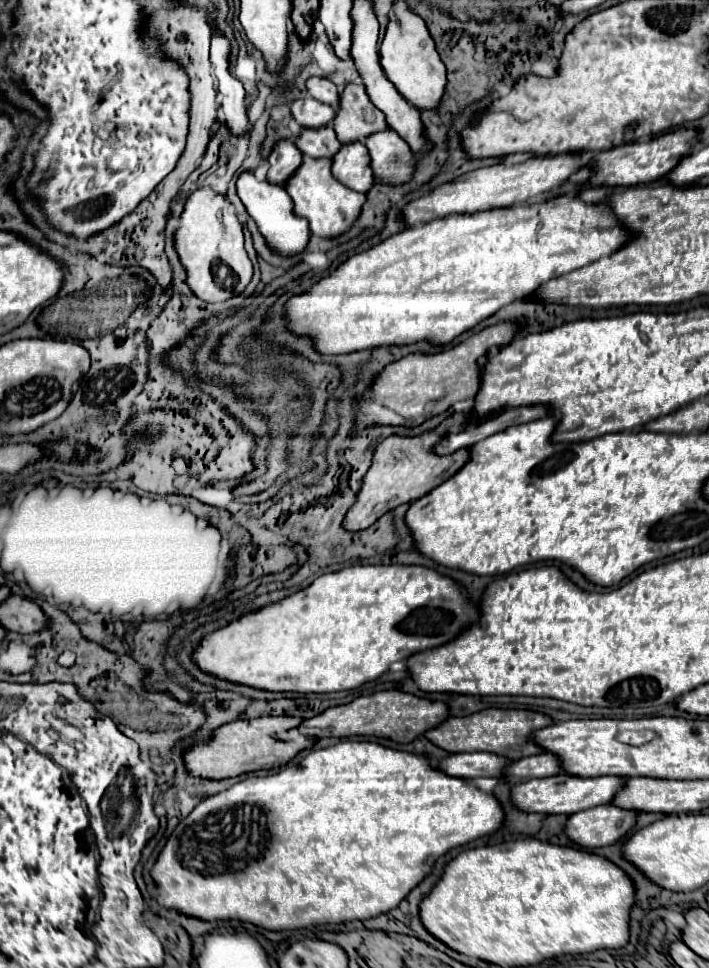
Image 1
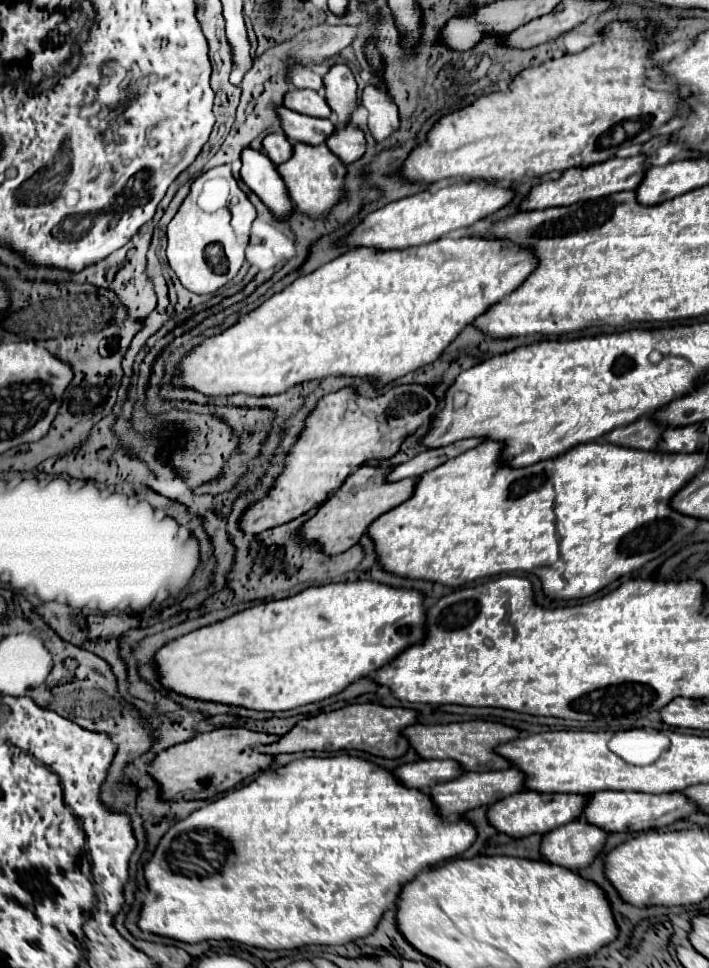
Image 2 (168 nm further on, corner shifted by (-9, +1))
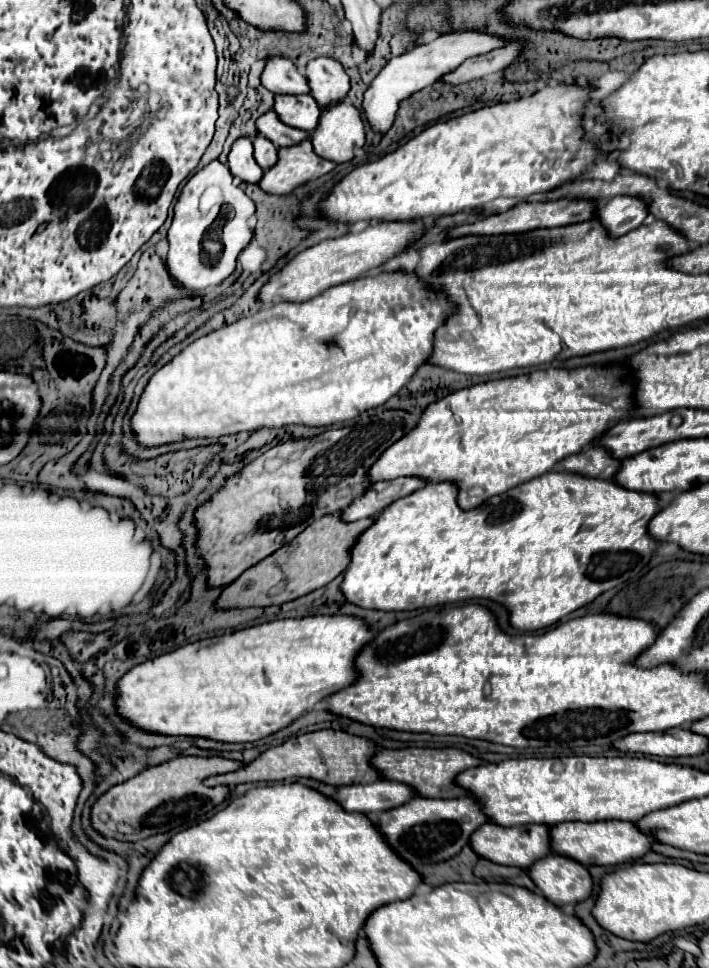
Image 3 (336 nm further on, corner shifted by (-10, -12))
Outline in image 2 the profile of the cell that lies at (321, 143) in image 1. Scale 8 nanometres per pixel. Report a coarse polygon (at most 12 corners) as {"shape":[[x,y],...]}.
{"shape":[[279,107],[283,131],[293,143],[319,145],[335,133],[329,119]]}

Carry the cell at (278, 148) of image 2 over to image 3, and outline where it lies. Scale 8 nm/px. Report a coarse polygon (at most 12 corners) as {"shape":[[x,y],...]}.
{"shape":[[254,138],[254,160],[262,170],[276,164],[276,146]]}

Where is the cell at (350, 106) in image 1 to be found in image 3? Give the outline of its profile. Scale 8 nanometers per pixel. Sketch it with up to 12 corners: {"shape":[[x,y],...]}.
{"shape":[[334,58],[306,64],[312,98],[320,106],[344,100],[350,78]]}

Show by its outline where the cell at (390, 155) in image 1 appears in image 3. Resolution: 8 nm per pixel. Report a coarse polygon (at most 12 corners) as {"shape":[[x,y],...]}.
{"shape":[[454,32],[392,58],[364,94],[364,114],[388,132],[398,104],[466,58],[506,46]]}

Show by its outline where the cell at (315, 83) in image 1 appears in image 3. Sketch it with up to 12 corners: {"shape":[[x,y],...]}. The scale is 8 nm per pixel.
{"shape":[[266,60],[260,82],[274,94],[308,94],[292,60]]}

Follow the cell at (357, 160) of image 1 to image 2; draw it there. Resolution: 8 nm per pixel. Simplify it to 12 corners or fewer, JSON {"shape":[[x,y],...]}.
{"shape":[[357,125],[337,127],[325,143],[345,165],[365,155]]}

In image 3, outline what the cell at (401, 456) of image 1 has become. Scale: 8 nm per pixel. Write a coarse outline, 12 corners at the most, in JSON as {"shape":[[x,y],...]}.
{"shape":[[312,522],[222,590],[214,608],[266,608],[332,582],[374,522]]}

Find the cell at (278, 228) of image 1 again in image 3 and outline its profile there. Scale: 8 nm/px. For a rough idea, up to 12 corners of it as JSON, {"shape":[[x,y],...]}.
{"shape":[[240,138],[228,168],[242,182],[260,182],[264,170],[252,156],[252,140]]}

